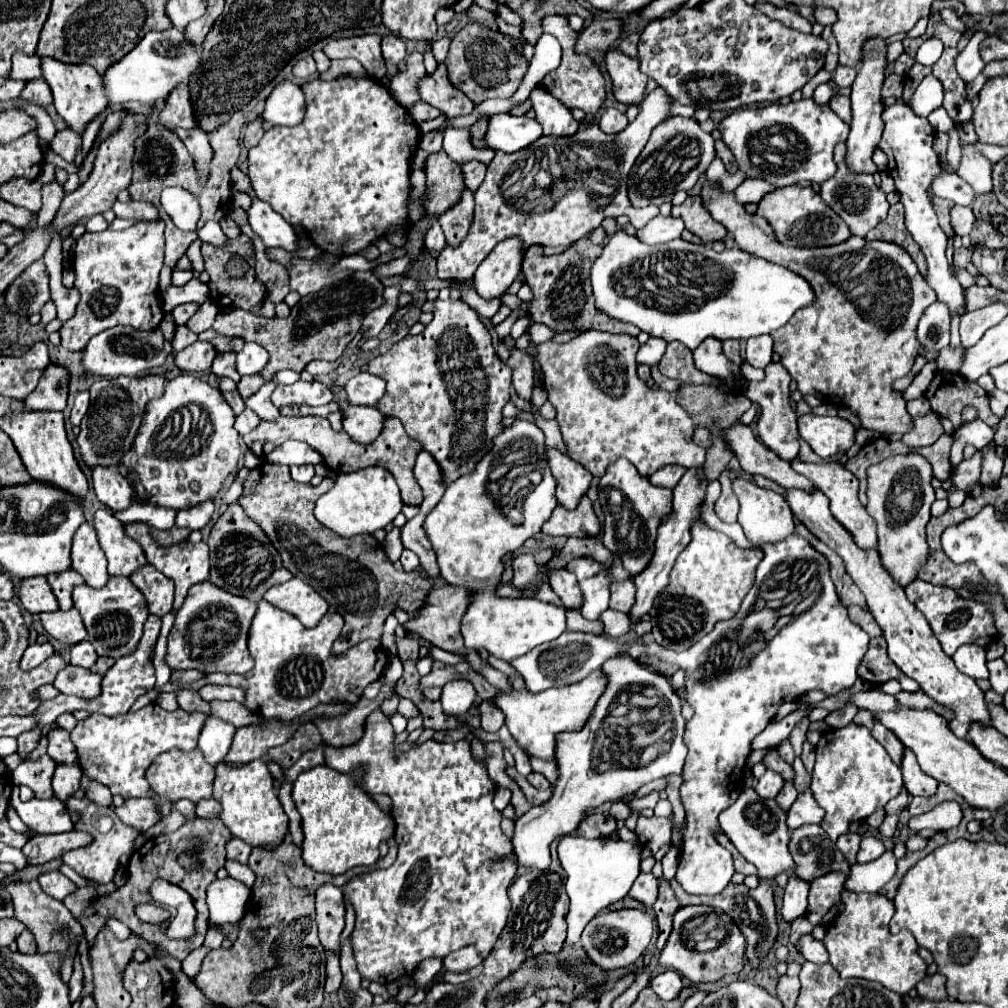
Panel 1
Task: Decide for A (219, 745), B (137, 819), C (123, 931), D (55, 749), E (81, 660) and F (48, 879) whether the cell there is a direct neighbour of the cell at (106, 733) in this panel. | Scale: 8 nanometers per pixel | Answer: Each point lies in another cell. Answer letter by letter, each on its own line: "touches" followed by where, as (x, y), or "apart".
A: touches (200, 730)
B: touches (153, 802)
C: apart
D: touches (74, 747)
E: apart
F: apart

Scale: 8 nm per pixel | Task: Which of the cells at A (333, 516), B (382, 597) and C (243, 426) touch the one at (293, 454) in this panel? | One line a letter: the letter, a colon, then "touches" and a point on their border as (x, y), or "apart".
A: apart
B: touches (277, 463)
C: apart

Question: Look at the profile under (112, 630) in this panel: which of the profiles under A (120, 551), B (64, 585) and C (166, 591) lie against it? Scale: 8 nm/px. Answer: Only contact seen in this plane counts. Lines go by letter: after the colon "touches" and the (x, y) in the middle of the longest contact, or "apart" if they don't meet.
A: touches (120, 576)
B: touches (72, 592)
C: touches (142, 593)

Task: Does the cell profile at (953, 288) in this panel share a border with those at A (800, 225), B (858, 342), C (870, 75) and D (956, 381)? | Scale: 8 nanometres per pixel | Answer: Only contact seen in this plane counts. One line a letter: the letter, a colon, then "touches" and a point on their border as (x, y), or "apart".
A: apart
B: touches (932, 288)
C: touches (883, 127)
D: apart

